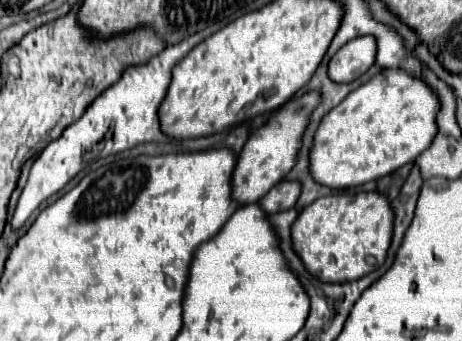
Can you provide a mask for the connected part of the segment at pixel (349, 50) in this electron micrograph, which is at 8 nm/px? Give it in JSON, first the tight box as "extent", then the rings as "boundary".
{"extent":[328,37,376,83],"boundary":[[[356,37],[356,41],[348,41],[348,45],[332,57],[328,75],[336,83],[348,83],[366,73],[374,61],[376,41],[372,37]]]}

